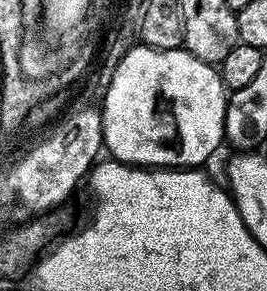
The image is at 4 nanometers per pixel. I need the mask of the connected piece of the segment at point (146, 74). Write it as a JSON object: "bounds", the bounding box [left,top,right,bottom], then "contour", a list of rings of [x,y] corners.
{"bounds":[101,44,228,169],"contour":[[[144,44],[134,45],[123,60],[119,62],[113,74],[111,84],[105,87],[103,104],[101,104],[101,123],[103,124],[104,140],[102,145],[114,161],[127,163],[130,166],[144,166],[152,169],[196,169],[206,165],[205,162],[218,150],[220,144],[224,143],[224,122],[228,103],[228,93],[221,79],[220,71],[212,64],[199,60],[198,57],[184,48],[179,49],[153,49]]]}

